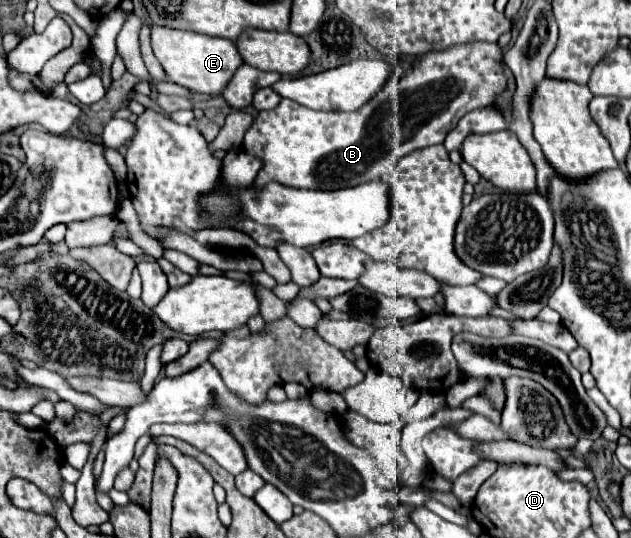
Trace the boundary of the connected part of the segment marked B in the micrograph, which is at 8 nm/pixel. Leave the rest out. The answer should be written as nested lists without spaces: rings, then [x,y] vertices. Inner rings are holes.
[[[476,42],[458,44],[446,50],[432,50],[412,64],[412,72],[408,72],[408,76],[390,76],[384,84],[384,90],[380,90],[382,94],[376,94],[372,100],[368,100],[368,104],[364,104],[364,108],[358,108],[356,112],[318,112],[282,98],[274,110],[260,112],[256,116],[256,122],[244,136],[242,148],[264,160],[264,168],[254,180],[256,186],[264,186],[274,180],[292,188],[350,188],[388,174],[402,156],[414,152],[416,148],[442,144],[446,134],[464,114],[494,104],[496,96],[506,90],[506,84],[500,44]]]

